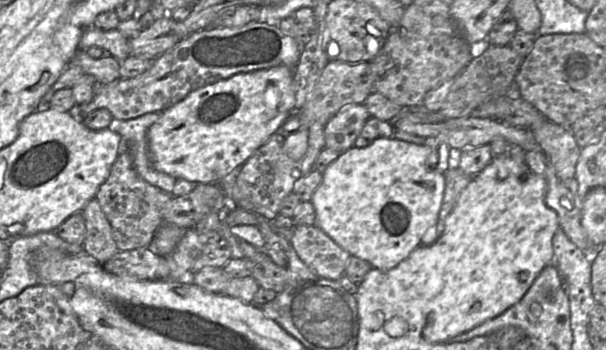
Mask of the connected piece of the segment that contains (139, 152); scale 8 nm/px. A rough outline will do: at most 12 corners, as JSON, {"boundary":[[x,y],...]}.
{"boundary":[[154,112],[114,119],[119,155],[130,152],[137,174],[171,194],[177,179],[157,171],[149,153]]}

